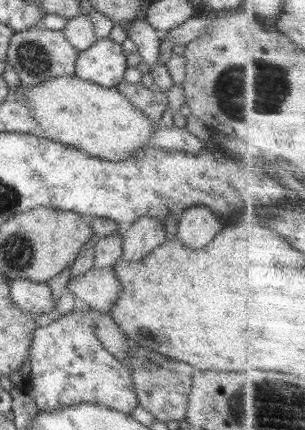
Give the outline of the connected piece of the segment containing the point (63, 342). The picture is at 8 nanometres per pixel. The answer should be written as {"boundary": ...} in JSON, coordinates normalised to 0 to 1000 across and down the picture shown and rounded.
{"boundary":[[[259,707],[167,753],[105,770],[105,802],[92,812],[98,867],[82,902],[85,914],[111,926],[128,960],[289,935],[430,963],[452,942],[420,858],[334,805],[315,781],[308,765],[325,735],[328,726]]]}

